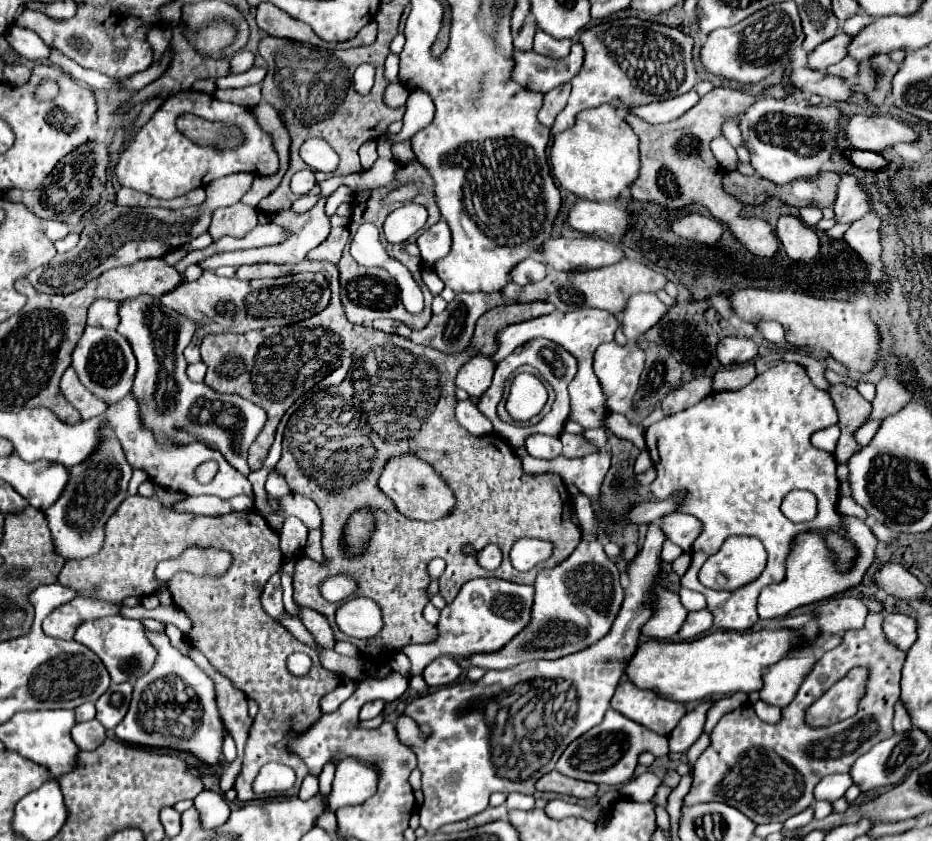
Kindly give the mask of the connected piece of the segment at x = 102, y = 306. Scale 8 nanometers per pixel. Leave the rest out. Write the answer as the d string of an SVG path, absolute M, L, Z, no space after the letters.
M96 299L88 309L88 325L104 327L104 329L116 329L120 323L118 307L120 307L120 301Z

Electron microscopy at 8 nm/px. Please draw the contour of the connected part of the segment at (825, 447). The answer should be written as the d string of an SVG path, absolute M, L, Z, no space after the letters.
M832 425L832 427L826 427L818 433L812 435L812 443L822 449L822 451L828 451L828 453L834 453L836 449L836 443L838 443L838 437L840 437L840 427L838 425Z

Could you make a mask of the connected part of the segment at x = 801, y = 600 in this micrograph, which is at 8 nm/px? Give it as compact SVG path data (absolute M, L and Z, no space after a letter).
M842 517L844 519L844 527L848 531L850 539L856 539L856 547L860 547L860 559L856 561L858 565L852 567L852 571L848 571L848 575L836 575L836 571L832 571L832 559L828 559L828 547L824 547L824 541L820 539L820 535L797 535L792 544L792 559L788 559L788 571L786 571L786 579L782 583L774 583L768 585L768 589L762 591L760 599L758 599L758 615L760 619L776 619L776 617L784 617L790 611L802 607L802 605L810 605L830 599L832 595L844 593L850 587L856 587L864 573L868 571L868 567L874 563L876 557L876 549L878 549L878 539L874 537L872 529L856 519L856 517Z

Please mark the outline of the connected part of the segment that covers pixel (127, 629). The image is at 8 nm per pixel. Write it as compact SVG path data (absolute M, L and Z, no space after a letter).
M122 615L86 621L78 627L74 639L78 643L86 645L88 649L92 649L102 659L102 663L106 665L114 683L128 681L134 685L138 677L146 675L154 667L154 661L158 655L158 651L152 647L152 643L146 637L144 625L140 621L126 619Z

